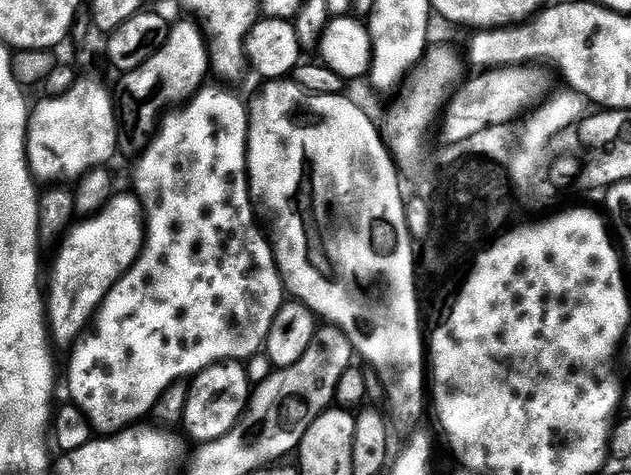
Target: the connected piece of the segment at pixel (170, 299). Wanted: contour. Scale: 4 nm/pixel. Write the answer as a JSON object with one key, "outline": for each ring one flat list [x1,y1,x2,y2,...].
{"outline":[[212,83,206,84,184,105,166,112,155,136,140,150,140,153,141,158,133,169,133,185,137,188,135,196,141,203,143,216,147,222,147,236,141,256,121,276,117,286,105,296,105,301,97,310,91,332,76,346,78,349,73,355,73,362,69,365,69,393,73,396,70,397,72,404,78,405,83,415,87,415,94,430,101,435,112,435,128,430,140,422,137,421,140,417,148,418,157,406,157,400,173,385,184,382,186,380,184,377,193,379,213,365,225,362,245,363,248,362,248,357,253,357,256,353,260,354,269,339,269,334,273,332,273,324,279,311,287,304,287,282,279,268,270,238,261,234,261,229,257,226,257,217,253,214,255,198,249,187,251,109,250,106,249,109,245,106,244,99,229,89,220,89]]}

